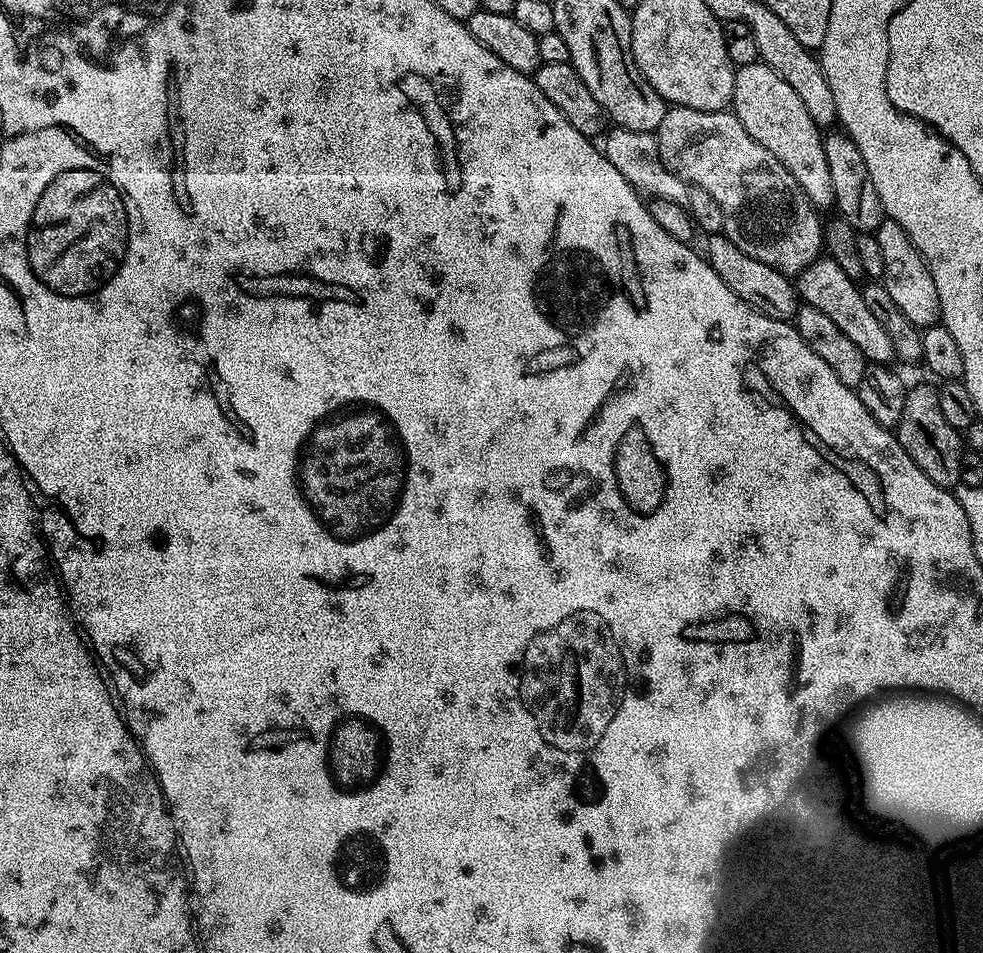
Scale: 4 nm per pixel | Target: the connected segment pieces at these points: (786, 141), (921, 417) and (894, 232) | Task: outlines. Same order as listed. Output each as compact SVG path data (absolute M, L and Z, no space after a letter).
M757 62L741 64L736 68L730 108L742 122L746 134L750 134L750 138L754 138L754 142L766 146L766 150L770 150L770 154L774 154L774 158L778 158L778 162L782 162L782 166L786 166L786 170L790 170L790 174L794 174L798 186L802 186L802 190L812 199L813 204L823 206L823 204L831 205L833 203L834 186L830 182L830 166L826 166L822 129L816 125L814 118L810 118L810 113L806 111L802 98L798 98L796 91L770 65Z
M916 384L908 388L906 402L902 405L902 418L898 418L898 426L894 430L902 450L914 458L918 470L930 478L930 482L939 488L955 489L960 484L962 474L962 458L966 445L961 433L942 415L938 394L933 385Z
M885 218L875 230L874 235L882 250L884 267L882 283L890 297L894 298L895 305L919 330L941 323L938 286L934 286L934 278L930 278L930 270L922 254L914 246L914 242L910 242L910 234L906 234L906 230L898 226L898 222Z

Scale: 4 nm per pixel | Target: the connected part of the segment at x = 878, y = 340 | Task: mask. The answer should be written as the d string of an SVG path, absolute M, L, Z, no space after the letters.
M822 258L811 265L807 271L800 274L795 281L799 299L805 304L814 306L814 310L822 310L834 323L842 329L842 334L862 350L864 359L885 366L891 365L895 357L895 348L891 344L890 334L883 329L883 326L874 313L866 306L865 299L861 292L861 285L857 281L846 276L838 262L831 258Z

